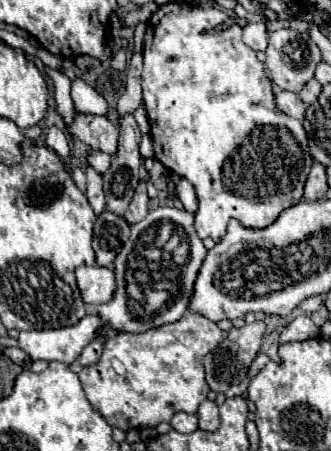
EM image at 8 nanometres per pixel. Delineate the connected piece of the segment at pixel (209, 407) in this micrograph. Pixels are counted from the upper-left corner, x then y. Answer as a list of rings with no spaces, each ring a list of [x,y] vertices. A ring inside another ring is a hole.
[[[212,400],[202,402],[202,406],[196,412],[198,420],[200,420],[200,430],[208,430],[214,432],[220,426],[220,416],[218,416],[218,406]]]

